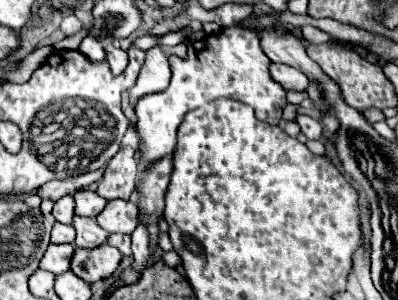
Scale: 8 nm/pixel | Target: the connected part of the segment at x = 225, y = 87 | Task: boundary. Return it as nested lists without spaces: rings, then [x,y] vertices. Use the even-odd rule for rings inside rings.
[[[230,26],[218,34],[196,40],[188,46],[190,56],[186,60],[170,58],[172,80],[168,90],[160,94],[150,94],[138,100],[138,136],[142,140],[140,168],[148,168],[158,158],[170,154],[176,146],[176,130],[184,120],[184,114],[192,108],[198,108],[216,98],[240,100],[248,106],[254,106],[258,120],[268,124],[278,124],[282,120],[282,110],[286,106],[286,92],[270,76],[270,58],[262,52],[260,40],[254,32],[246,32],[240,26]]]

